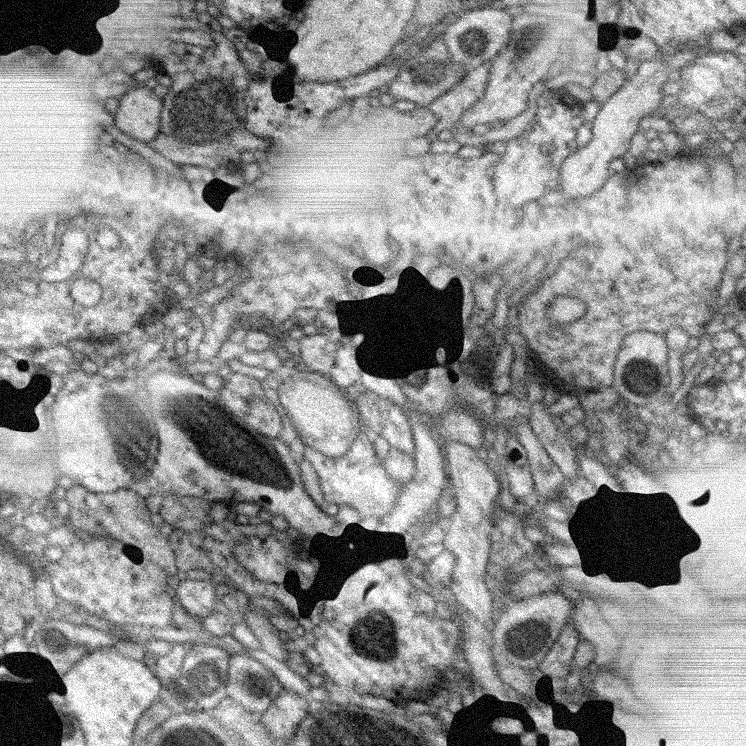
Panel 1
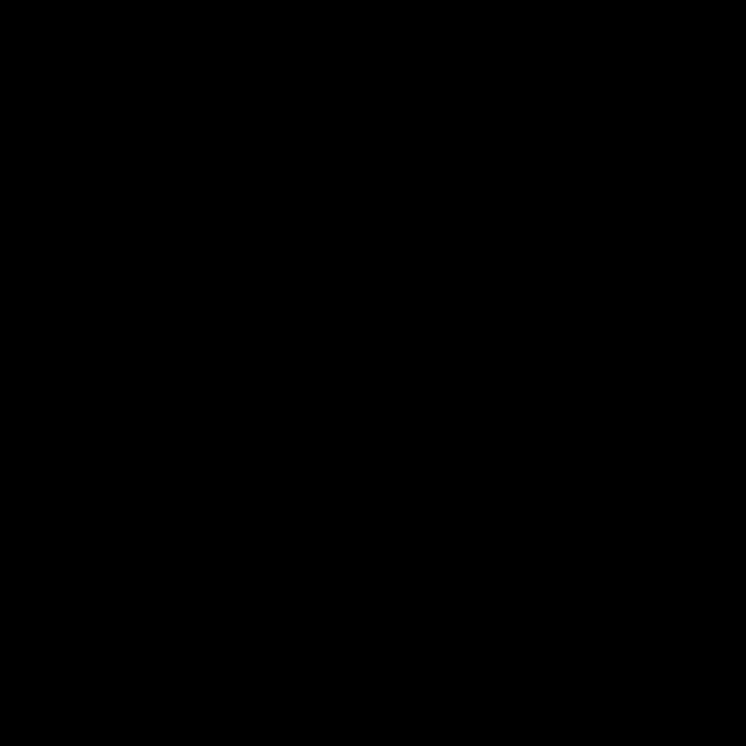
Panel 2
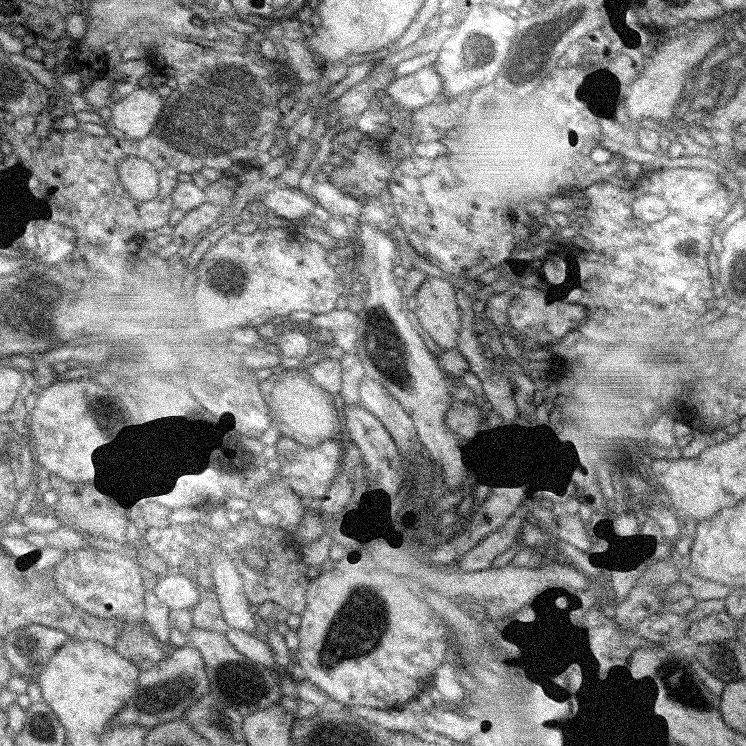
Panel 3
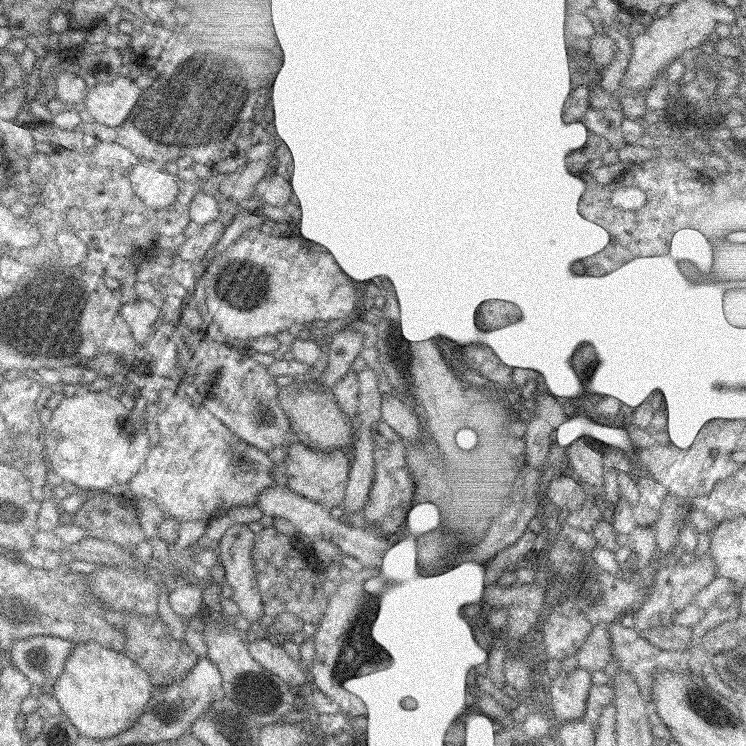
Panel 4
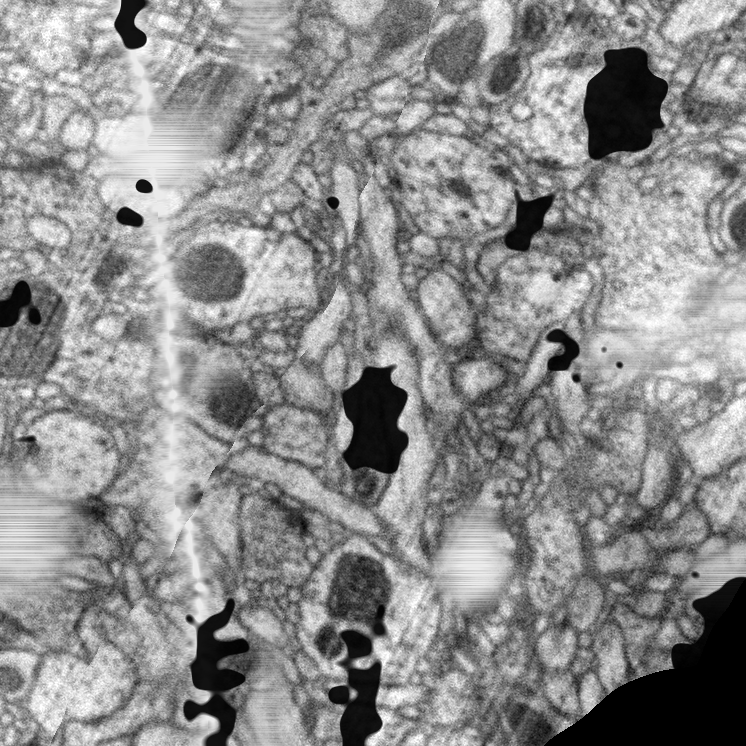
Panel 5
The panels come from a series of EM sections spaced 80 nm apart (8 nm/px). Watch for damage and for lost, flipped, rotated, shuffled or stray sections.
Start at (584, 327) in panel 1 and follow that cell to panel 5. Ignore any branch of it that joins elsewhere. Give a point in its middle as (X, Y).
(657, 268)

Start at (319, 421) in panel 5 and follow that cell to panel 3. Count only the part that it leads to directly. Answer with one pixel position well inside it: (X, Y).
(308, 471)

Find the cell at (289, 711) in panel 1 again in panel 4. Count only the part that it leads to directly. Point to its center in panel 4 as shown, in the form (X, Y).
(279, 745)

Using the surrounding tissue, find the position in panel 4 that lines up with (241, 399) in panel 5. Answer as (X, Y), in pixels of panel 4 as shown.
(267, 407)

